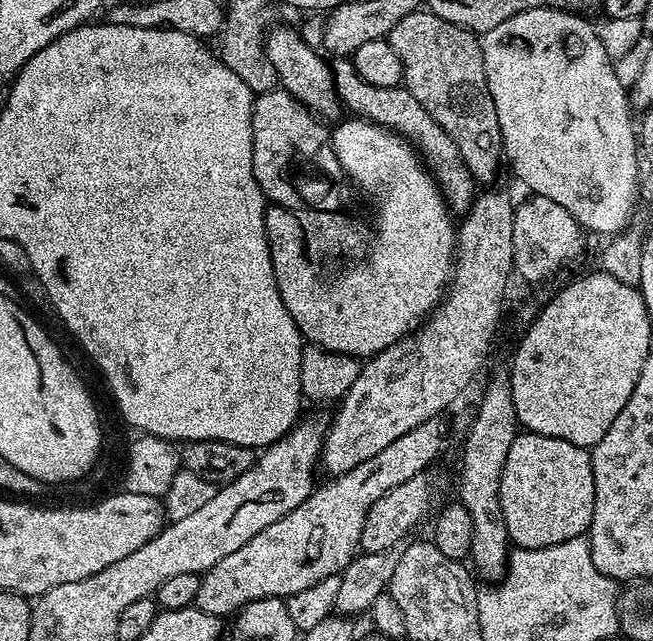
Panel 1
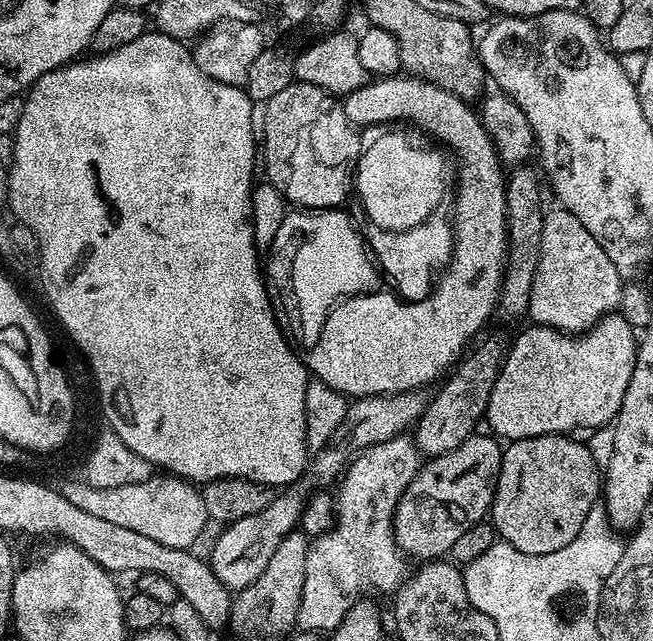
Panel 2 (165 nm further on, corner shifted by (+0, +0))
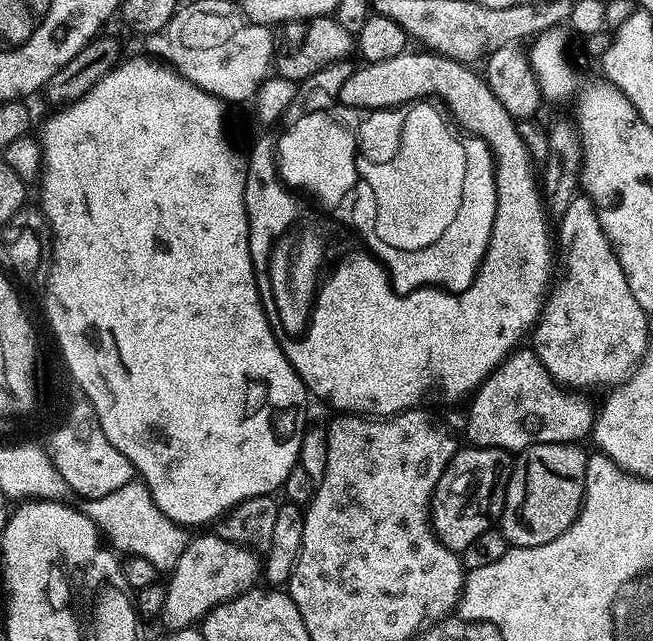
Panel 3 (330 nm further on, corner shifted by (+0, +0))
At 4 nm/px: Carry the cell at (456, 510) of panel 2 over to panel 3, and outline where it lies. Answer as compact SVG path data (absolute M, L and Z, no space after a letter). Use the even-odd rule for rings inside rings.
M464 446L452 455L432 495L432 528L451 552L464 553L478 534L486 534L499 521L513 463L503 448Z

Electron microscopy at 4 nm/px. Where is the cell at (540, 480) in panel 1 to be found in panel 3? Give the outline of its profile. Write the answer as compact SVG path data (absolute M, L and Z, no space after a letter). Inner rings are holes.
M579 443L570 444L531 444L515 457L510 482L506 486L504 509L498 521L499 531L504 533L509 545L517 548L542 546L554 542L576 520L584 501L584 479L589 453L580 449Z

